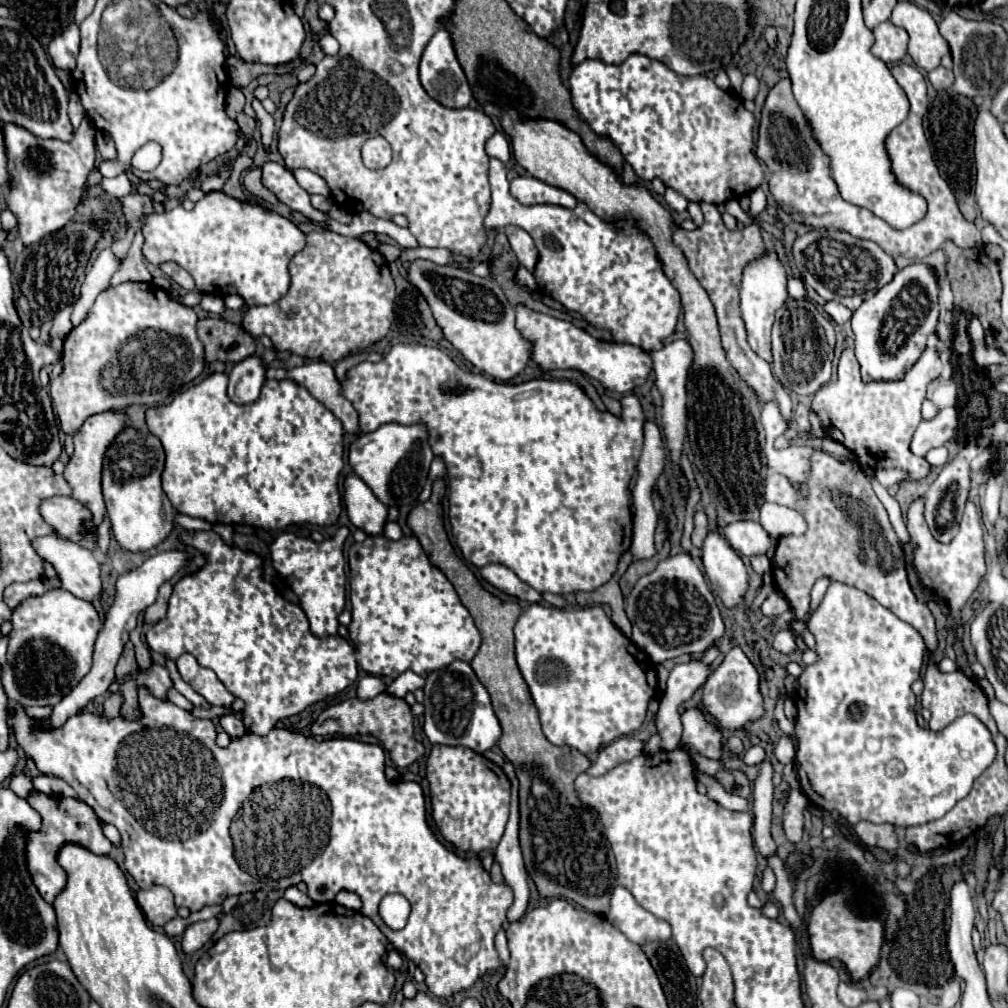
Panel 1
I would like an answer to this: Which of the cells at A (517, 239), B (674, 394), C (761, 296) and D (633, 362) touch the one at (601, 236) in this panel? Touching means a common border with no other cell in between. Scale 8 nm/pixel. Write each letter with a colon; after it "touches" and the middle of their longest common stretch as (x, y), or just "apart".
A: touches (534, 244)
B: touches (661, 347)
C: apart
D: touches (631, 344)

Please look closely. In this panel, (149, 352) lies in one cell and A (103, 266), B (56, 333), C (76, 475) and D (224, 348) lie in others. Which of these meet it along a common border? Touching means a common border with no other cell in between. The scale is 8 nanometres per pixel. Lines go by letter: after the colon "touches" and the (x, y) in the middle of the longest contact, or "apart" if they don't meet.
A: touches (91, 307)
B: touches (64, 340)
C: touches (95, 414)
D: touches (200, 341)

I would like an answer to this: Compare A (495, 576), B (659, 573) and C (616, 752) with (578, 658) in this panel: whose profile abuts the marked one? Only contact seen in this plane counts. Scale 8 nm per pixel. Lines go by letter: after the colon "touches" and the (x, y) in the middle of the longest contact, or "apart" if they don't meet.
A: touches (534, 603)
B: touches (643, 651)
C: touches (614, 740)

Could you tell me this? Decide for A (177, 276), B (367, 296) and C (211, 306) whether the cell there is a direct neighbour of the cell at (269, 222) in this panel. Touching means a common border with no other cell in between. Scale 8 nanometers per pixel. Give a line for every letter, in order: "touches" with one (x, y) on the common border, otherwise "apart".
A: touches (183, 268)
B: touches (289, 278)
C: touches (213, 294)

